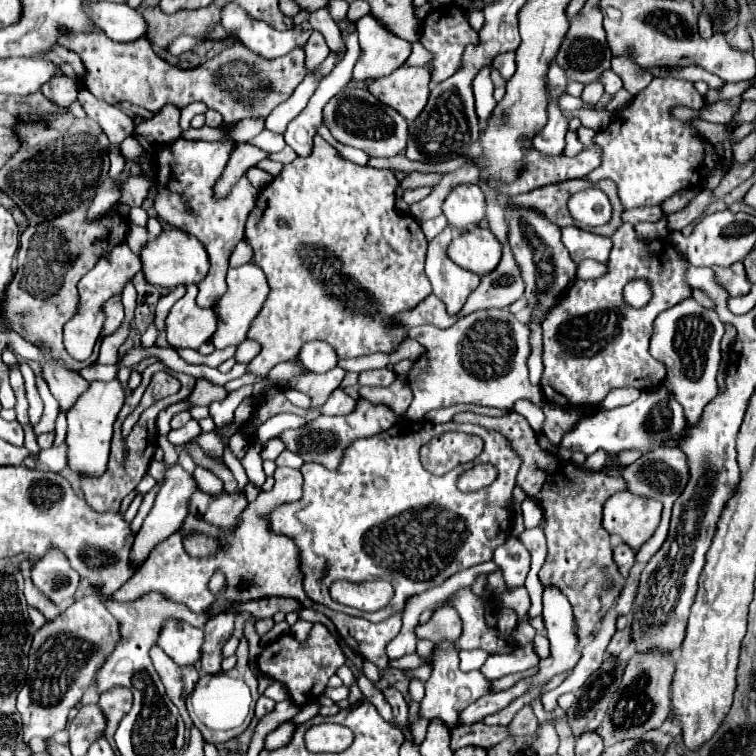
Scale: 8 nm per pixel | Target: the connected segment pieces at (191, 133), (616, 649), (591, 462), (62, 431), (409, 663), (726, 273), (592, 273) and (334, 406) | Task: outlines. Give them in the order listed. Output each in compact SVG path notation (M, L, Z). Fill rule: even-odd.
M204 125L202 129L188 129L182 131L184 139L204 139L204 141L218 141L220 137L224 137L224 129L212 129L208 125Z
M626 625L626 629L614 633L614 637L612 637L606 653L610 653L610 655L620 655L620 651L622 651L628 643L630 643L630 625Z
M596 451L594 455L590 455L584 461L582 469L586 469L586 471L600 471L604 465L606 465L606 453L604 451Z
M60 409L58 419L56 419L56 441L54 441L54 445L60 445L64 439L66 439L66 411Z
M433 651L430 654L430 657L428 659L424 659L424 657L420 657L417 653L405 655L404 657L401 657L397 660L389 660L389 666L391 668L397 668L397 669L414 669L416 667L419 667L420 665L426 664L428 661L433 662Z
M736 261L728 267L714 265L714 279L722 283L728 291L728 295L744 295L750 291L750 283L746 283L746 273L744 273L744 263Z
M582 261L578 265L578 279L598 279L606 275L608 263L598 263L598 261Z
M340 387L330 393L328 401L318 409L322 415L350 415L356 407L356 399L346 395Z

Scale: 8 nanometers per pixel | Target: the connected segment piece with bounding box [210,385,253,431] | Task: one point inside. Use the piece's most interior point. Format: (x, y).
(222, 412)

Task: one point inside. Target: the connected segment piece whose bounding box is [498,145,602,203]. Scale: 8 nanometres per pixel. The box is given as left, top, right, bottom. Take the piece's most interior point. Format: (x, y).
(540, 170)

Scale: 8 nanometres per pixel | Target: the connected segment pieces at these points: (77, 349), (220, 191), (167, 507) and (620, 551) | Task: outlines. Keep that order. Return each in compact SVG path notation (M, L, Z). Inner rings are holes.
M126 243L114 247L114 251L110 251L108 257L100 259L94 269L82 277L82 281L78 283L78 295L80 295L80 303L78 303L78 311L76 315L64 325L64 345L68 349L68 353L78 359L78 361L84 361L92 355L92 349L94 349L94 343L100 335L100 329L104 325L104 303L114 297L114 295L120 295L122 289L124 289L124 283L134 277L138 271L142 269L142 261L140 257L136 257Z
M240 143L238 149L234 149L234 153L230 155L224 173L220 175L220 179L214 185L214 197L224 199L232 191L232 187L238 183L238 179L246 173L246 169L266 157L268 157L266 151L262 151L254 145L248 145L248 143Z
M152 461L148 473L160 483L160 489L158 489L158 495L156 495L156 501L154 501L154 507L150 509L148 517L144 519L142 523L142 529L138 531L136 535L136 541L134 541L134 563L140 565L148 559L150 555L150 547L154 547L154 543L160 543L164 537L170 537L180 525L182 525L182 519L186 519L188 515L188 507L190 507L190 497L198 491L198 483L194 479L192 473L188 473L182 465L172 465L172 467L166 467L164 461Z
M620 543L614 547L614 559L616 559L618 571L628 573L634 565L634 551L630 547L626 547L626 543Z

